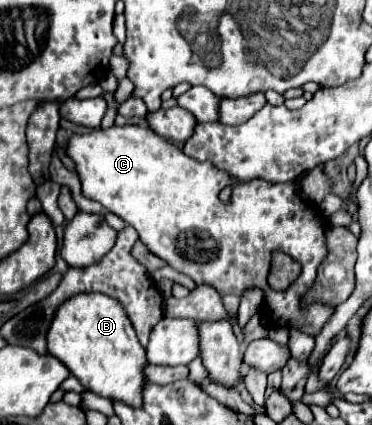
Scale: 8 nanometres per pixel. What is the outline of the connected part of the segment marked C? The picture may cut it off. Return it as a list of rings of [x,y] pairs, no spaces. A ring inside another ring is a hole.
[[[112,126],[72,136],[68,156],[76,162],[82,192],[134,226],[150,252],[174,270],[188,274],[196,284],[208,284],[220,296],[242,296],[248,288],[260,288],[264,292],[262,312],[272,326],[294,328],[312,338],[332,318],[334,306],[322,302],[304,306],[304,296],[328,252],[326,220],[314,204],[298,196],[292,180],[288,184],[264,184],[264,180],[236,184],[228,172],[192,160],[148,126]],[[226,186],[232,186],[232,204],[222,204],[218,198]],[[276,250],[302,266],[298,280],[284,292],[268,286],[272,252]]]

